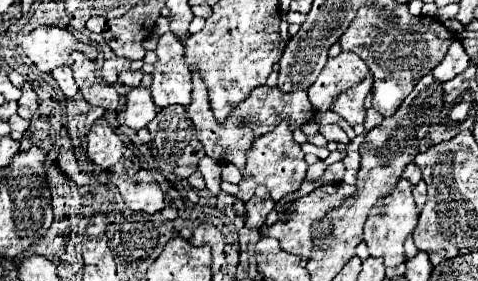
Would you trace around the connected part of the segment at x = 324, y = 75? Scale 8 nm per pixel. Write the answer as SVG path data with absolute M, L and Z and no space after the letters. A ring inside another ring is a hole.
M339 53L329 59L317 81L309 87L309 99L317 113L331 109L335 99L369 75L367 65L355 53Z

